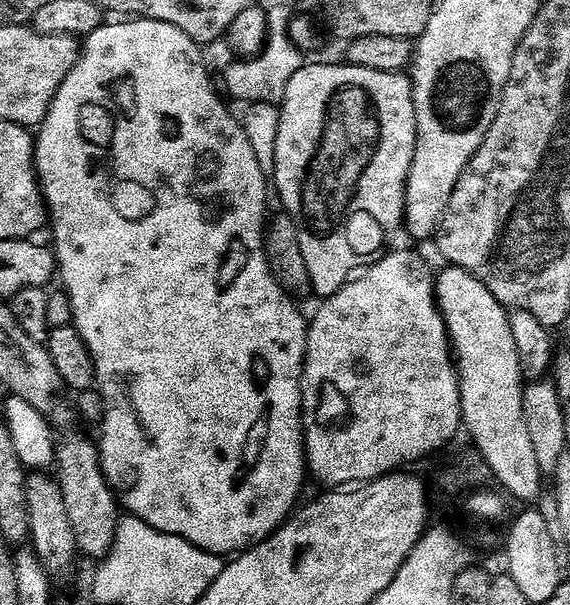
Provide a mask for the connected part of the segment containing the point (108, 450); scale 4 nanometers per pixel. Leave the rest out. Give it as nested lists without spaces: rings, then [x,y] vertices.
[[[126,17],[123,20],[123,23],[103,22],[102,26],[96,28],[94,32],[81,40],[80,54],[76,65],[72,65],[68,77],[64,77],[64,81],[60,81],[60,89],[56,89],[56,93],[48,105],[48,113],[38,124],[36,134],[33,136],[34,172],[38,175],[38,185],[42,188],[42,197],[46,201],[49,226],[51,228],[54,226],[52,250],[56,264],[56,275],[59,280],[62,278],[63,284],[61,283],[61,286],[72,305],[72,317],[74,318],[72,325],[86,343],[88,353],[94,362],[96,386],[104,397],[106,412],[100,424],[102,439],[97,440],[98,455],[102,459],[104,477],[110,483],[110,488],[114,490],[114,498],[129,514],[135,515],[138,519],[143,519],[148,525],[160,529],[164,533],[184,537],[192,545],[196,545],[213,555],[230,557],[235,553],[245,551],[247,547],[253,547],[255,543],[260,543],[263,539],[269,539],[270,534],[281,523],[285,523],[291,512],[295,510],[296,504],[299,502],[298,494],[302,491],[302,482],[308,479],[306,438],[302,435],[302,362],[306,356],[308,319],[305,314],[302,316],[298,312],[298,307],[294,304],[297,302],[278,284],[276,277],[272,277],[272,273],[268,269],[268,261],[262,248],[264,224],[268,219],[265,203],[268,179],[261,172],[260,162],[256,161],[256,156],[252,153],[252,147],[248,143],[248,137],[245,136],[239,116],[237,114],[233,115],[222,104],[223,96],[221,94],[218,96],[214,92],[213,81],[215,80],[210,73],[205,71],[204,61],[202,60],[203,48],[195,43],[192,37],[188,37],[188,33],[176,29],[176,25],[172,25],[168,21],[145,17]]]

